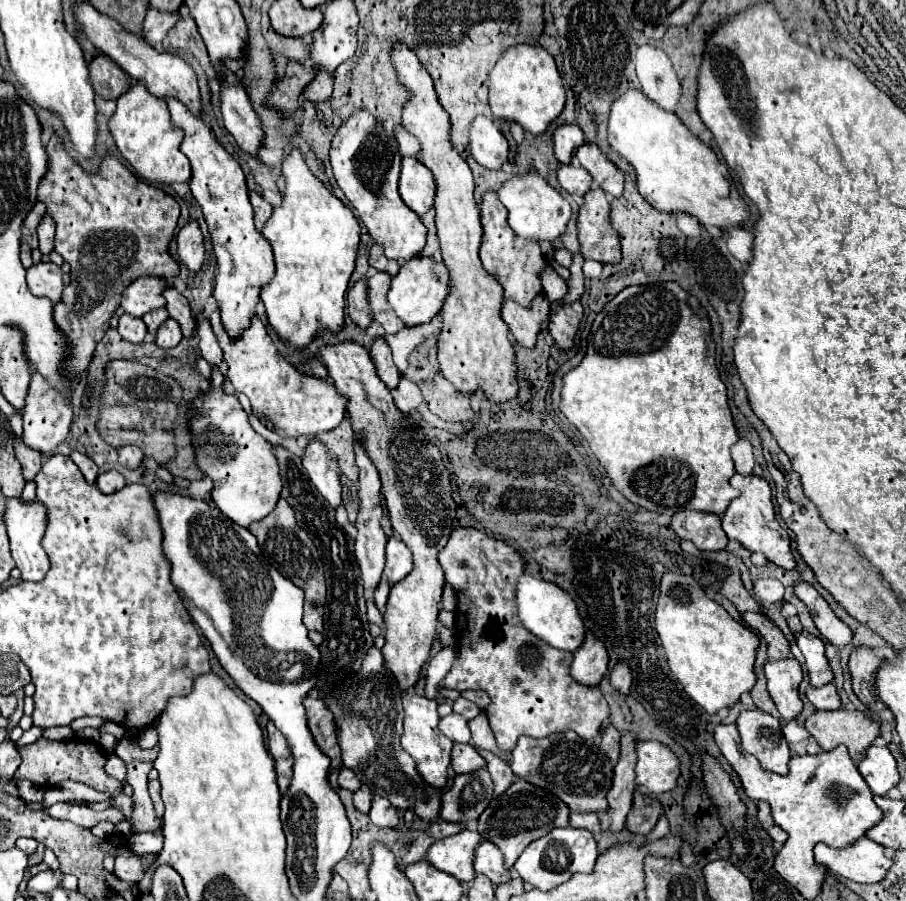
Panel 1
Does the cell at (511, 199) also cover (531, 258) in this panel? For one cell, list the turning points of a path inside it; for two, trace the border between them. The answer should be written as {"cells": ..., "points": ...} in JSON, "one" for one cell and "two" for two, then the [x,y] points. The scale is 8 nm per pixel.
{"cells":"two","points":[[497,192],[502,205],[508,210],[509,226],[519,236],[529,238],[530,241],[537,243]]}

